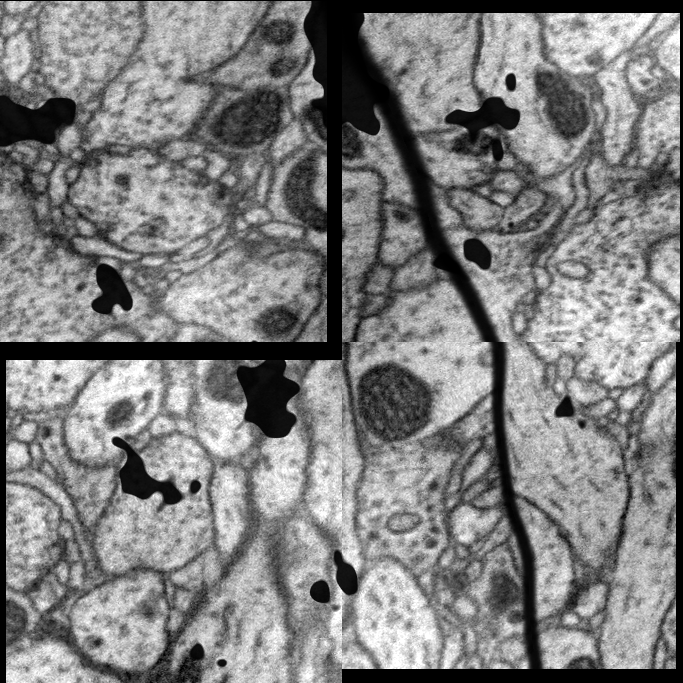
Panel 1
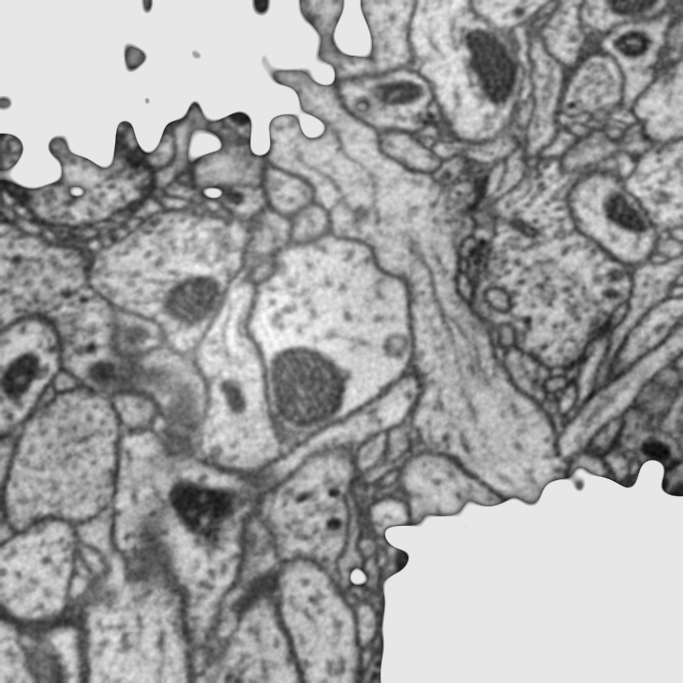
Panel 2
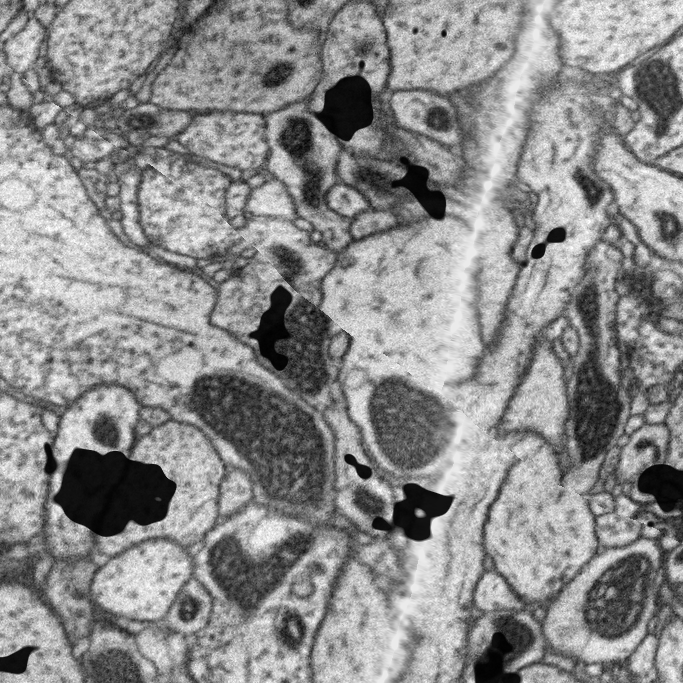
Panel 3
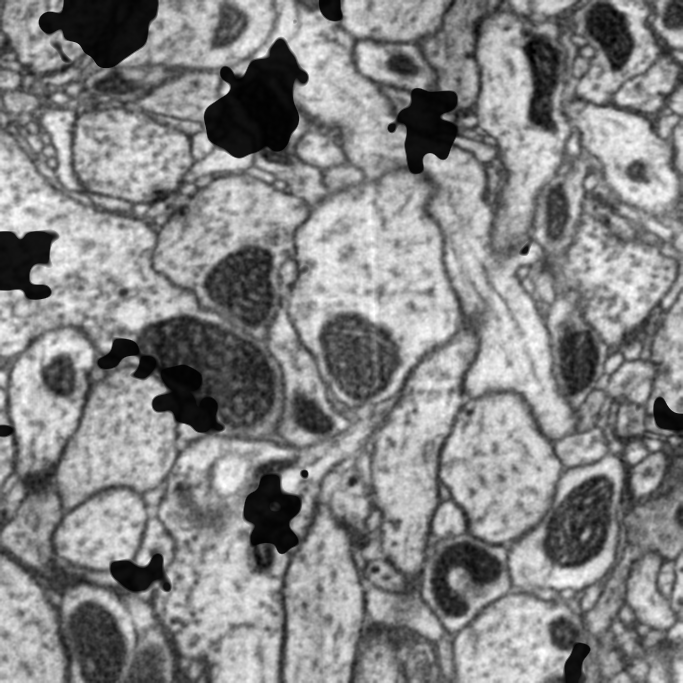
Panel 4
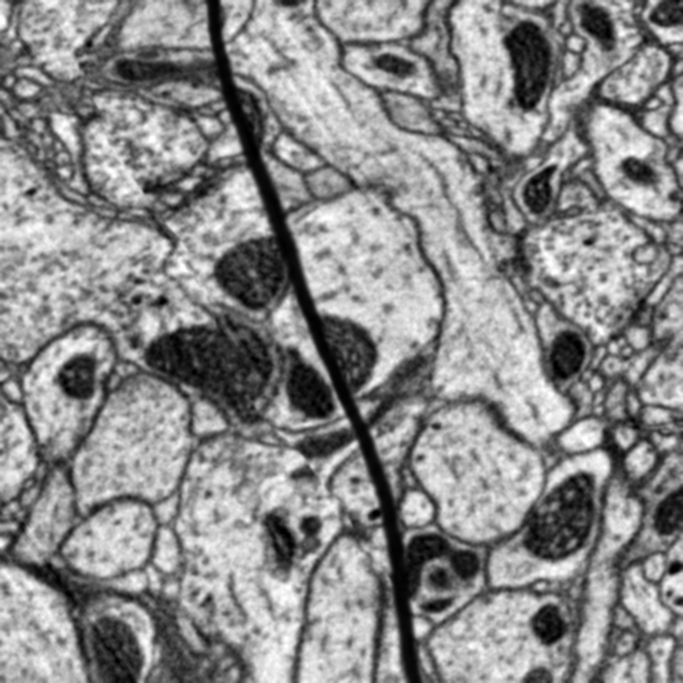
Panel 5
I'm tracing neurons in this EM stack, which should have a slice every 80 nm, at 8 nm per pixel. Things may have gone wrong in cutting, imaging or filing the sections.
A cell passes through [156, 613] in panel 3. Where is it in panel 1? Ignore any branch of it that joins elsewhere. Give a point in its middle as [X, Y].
[121, 625]

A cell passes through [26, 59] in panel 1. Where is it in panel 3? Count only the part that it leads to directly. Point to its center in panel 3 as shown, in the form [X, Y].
[21, 50]

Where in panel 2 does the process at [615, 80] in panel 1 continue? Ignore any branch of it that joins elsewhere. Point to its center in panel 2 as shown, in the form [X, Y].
[548, 75]

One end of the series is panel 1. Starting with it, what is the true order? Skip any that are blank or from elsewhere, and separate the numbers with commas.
1, 2, 5, 4, 3

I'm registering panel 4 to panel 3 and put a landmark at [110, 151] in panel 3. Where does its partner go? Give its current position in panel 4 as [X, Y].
[42, 102]

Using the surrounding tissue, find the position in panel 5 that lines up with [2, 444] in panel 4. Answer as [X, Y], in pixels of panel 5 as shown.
[16, 451]

